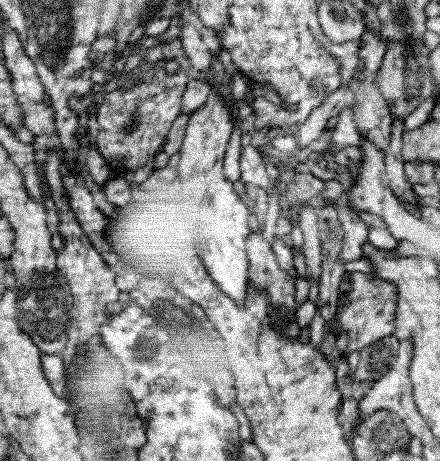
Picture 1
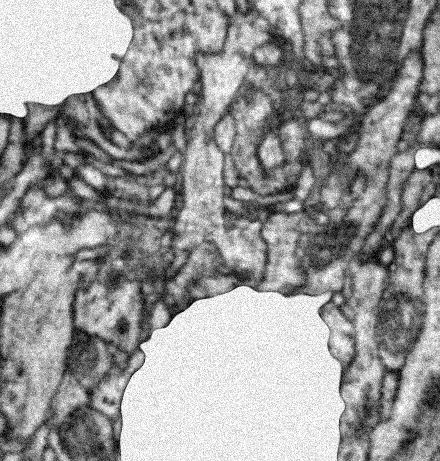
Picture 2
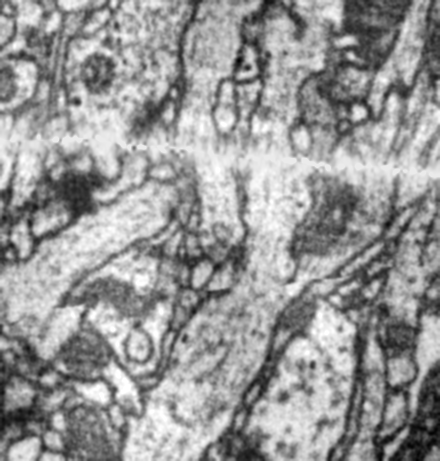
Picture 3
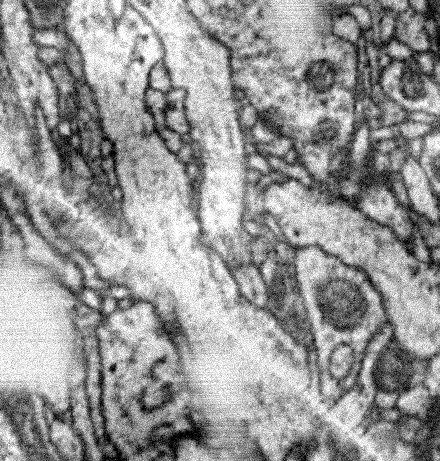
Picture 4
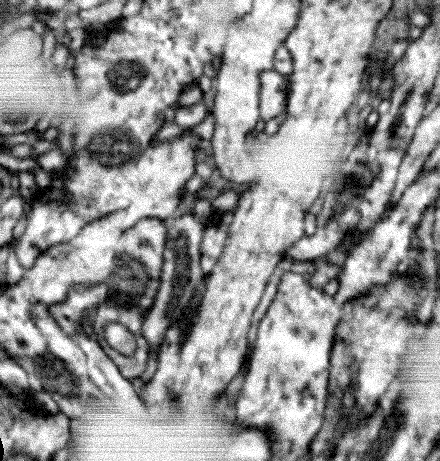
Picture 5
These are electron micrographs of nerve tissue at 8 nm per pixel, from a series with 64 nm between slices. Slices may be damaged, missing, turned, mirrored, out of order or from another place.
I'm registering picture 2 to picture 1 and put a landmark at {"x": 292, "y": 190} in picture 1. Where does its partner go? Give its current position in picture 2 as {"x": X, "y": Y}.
{"x": 120, "y": 221}

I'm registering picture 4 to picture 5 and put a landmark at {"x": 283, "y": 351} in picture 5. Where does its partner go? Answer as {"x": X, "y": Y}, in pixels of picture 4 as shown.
{"x": 146, "y": 370}

